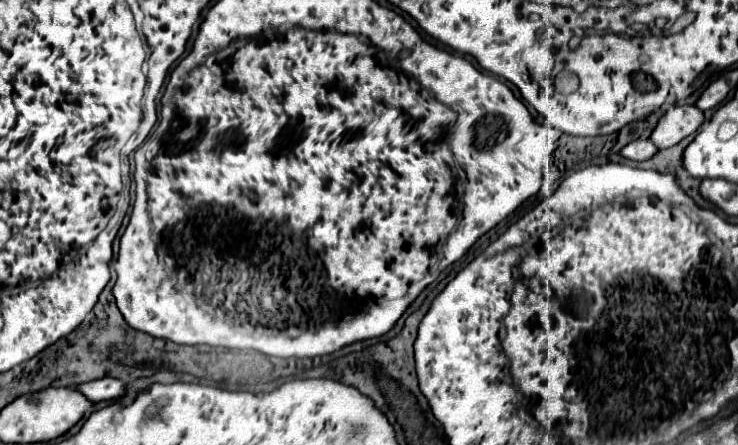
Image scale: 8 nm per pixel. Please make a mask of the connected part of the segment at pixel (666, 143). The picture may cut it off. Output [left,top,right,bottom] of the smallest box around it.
[650,106,704,150]

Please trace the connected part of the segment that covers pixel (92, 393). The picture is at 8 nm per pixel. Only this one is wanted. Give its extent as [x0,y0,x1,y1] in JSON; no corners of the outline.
[74,378,124,402]

